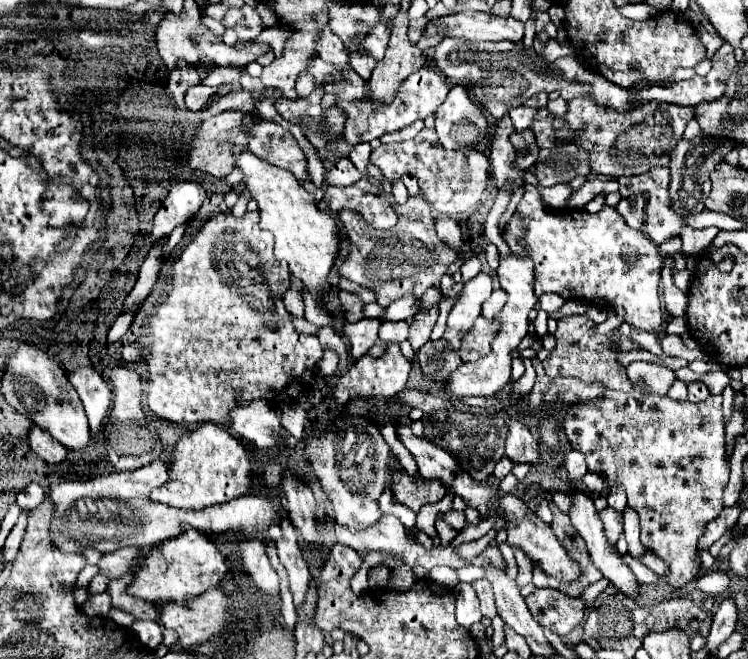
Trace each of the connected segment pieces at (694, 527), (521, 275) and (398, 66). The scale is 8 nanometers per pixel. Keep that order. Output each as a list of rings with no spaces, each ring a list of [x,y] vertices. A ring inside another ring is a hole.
[[[608,390],[608,394],[600,400],[574,404],[564,420],[564,430],[572,448],[586,456],[592,472],[604,474],[612,486],[626,488],[628,506],[640,514],[642,544],[670,568],[666,582],[680,588],[696,580],[698,538],[704,534],[706,524],[722,512],[722,494],[730,476],[722,422],[722,396],[710,394],[706,400],[692,404],[688,400],[672,400],[658,394]]]
[[[510,252],[508,256],[500,256],[500,268],[496,270],[502,290],[506,290],[508,300],[504,308],[496,314],[500,320],[500,330],[496,332],[490,354],[480,358],[478,362],[462,364],[450,378],[446,380],[446,392],[454,398],[466,398],[466,396],[492,396],[500,392],[508,382],[512,374],[512,358],[510,352],[520,344],[520,340],[528,334],[528,314],[536,306],[538,298],[534,296],[534,262],[524,252]]]
[[[400,12],[394,18],[386,56],[376,64],[370,78],[370,96],[374,102],[390,102],[394,90],[412,72],[426,66],[422,50],[408,38],[408,14]]]

